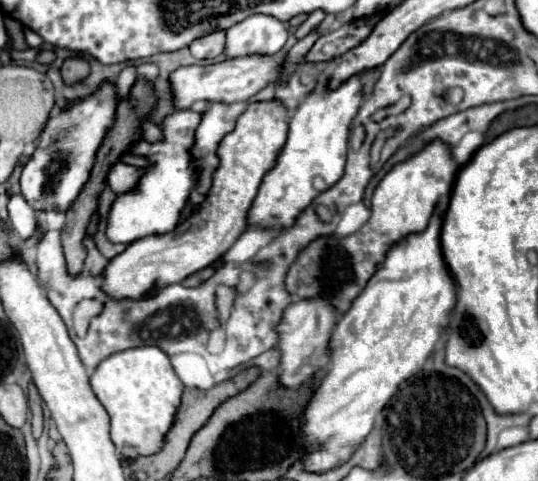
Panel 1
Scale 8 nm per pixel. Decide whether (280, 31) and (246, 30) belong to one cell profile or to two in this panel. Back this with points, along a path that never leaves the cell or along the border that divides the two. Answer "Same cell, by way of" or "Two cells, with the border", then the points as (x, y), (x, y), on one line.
Same cell, by way of (269, 23)

